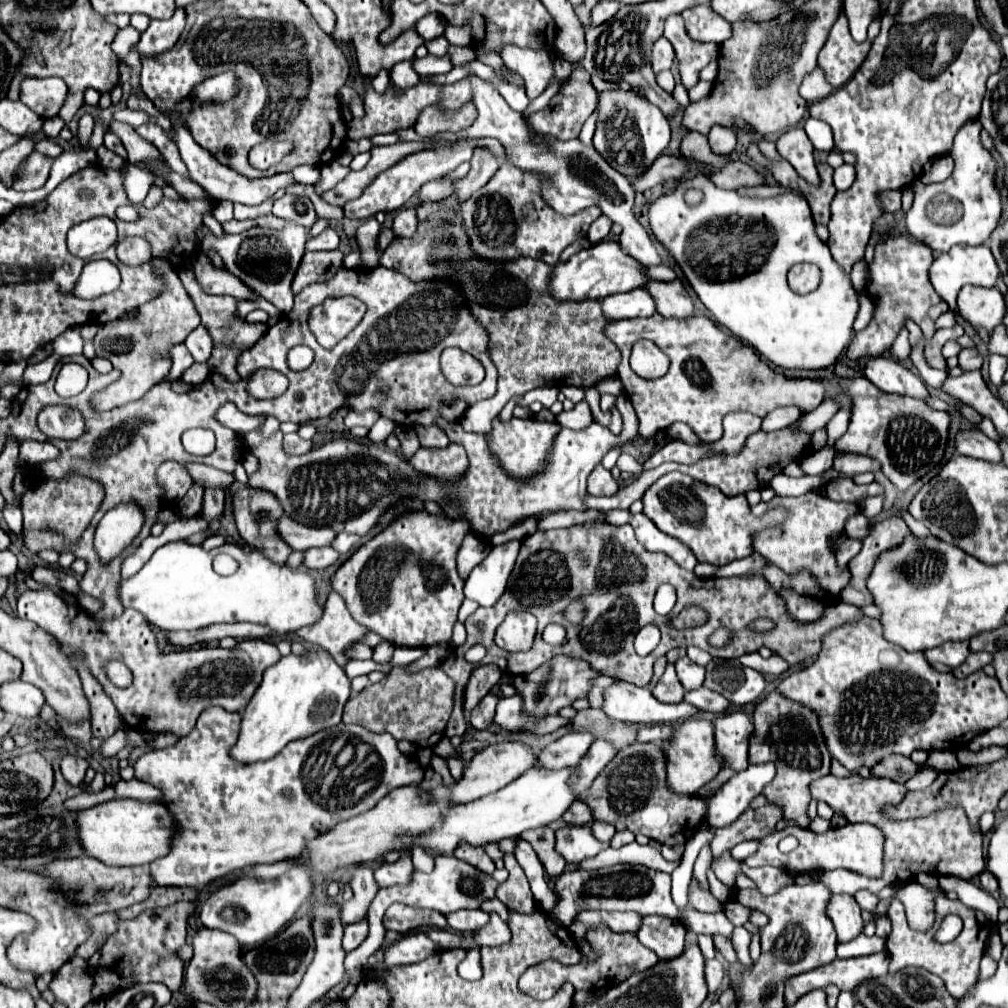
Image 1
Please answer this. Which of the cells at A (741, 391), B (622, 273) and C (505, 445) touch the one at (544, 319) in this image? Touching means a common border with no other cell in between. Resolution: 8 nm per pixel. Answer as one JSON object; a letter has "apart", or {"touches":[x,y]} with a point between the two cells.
{"A":{"touches":[614,345]},"B":{"touches":[567,299]},"C":{"touches":[492,426]}}

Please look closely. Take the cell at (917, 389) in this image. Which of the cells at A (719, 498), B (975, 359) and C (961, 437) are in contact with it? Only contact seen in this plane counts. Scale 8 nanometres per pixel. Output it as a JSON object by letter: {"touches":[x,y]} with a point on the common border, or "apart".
{"A":"apart","B":"apart","C":"apart"}

